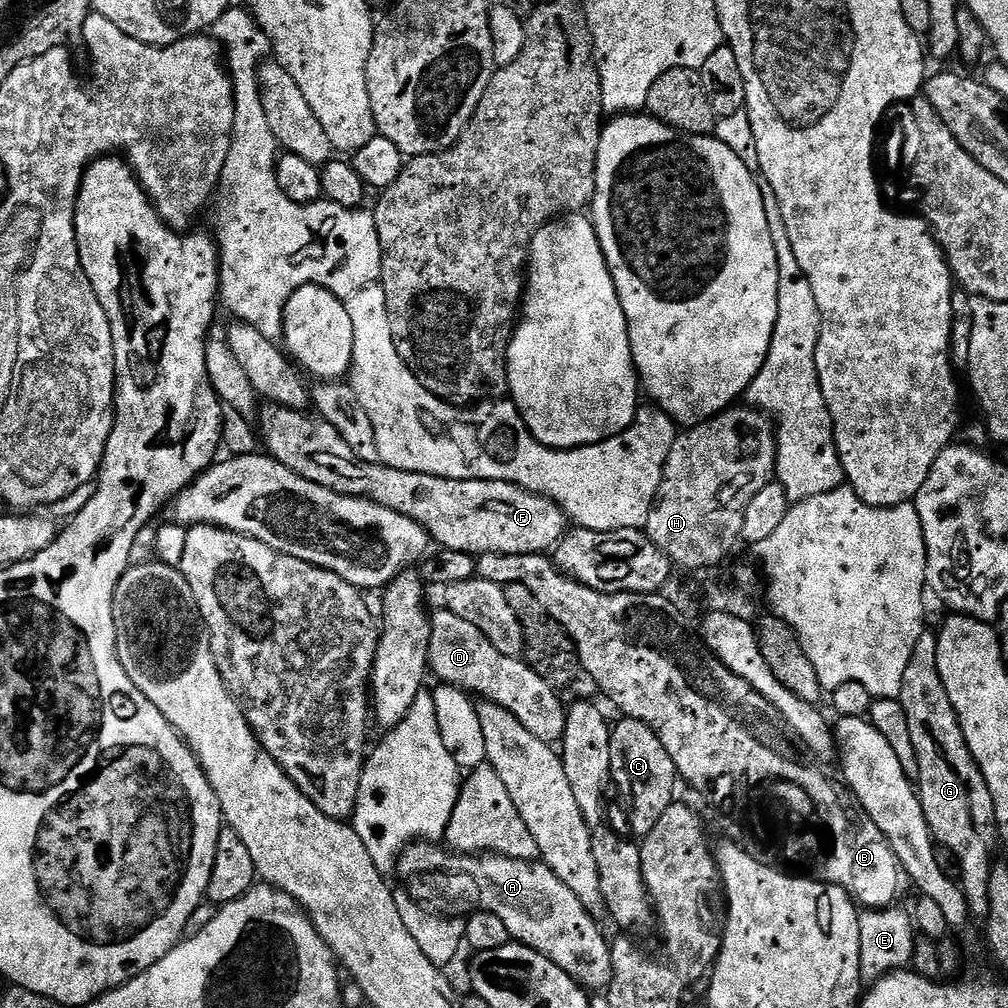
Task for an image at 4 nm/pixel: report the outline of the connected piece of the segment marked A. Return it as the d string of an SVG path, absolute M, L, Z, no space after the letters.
M413 842L401 851L394 872L400 875L404 883L401 885L413 900L436 914L471 914L477 910L498 914L515 943L533 948L550 958L550 962L562 966L581 988L607 988L612 974L609 941L604 941L596 925L597 917L587 912L574 890L558 874L536 860L515 860L495 854L479 856L440 846L436 842Z

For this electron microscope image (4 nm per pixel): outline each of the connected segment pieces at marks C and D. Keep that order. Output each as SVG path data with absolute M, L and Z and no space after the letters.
M620 718L617 724L615 721L611 725L611 729L611 783L620 791L620 796L628 807L629 826L637 832L637 837L643 838L650 834L666 808L674 803L678 773L670 754L666 754L666 746L662 746L658 734L653 728L646 726L646 722Z
M447 610L433 611L430 616L430 644L428 646L428 666L431 675L437 676L440 684L452 684L455 688L463 688L465 692L480 700L488 700L492 704L502 706L534 734L534 738L542 738L542 742L555 745L563 741L566 726L566 704L560 701L561 693L552 688L529 664L524 663L520 656L498 654L471 622L466 618L458 618L458 614Z

